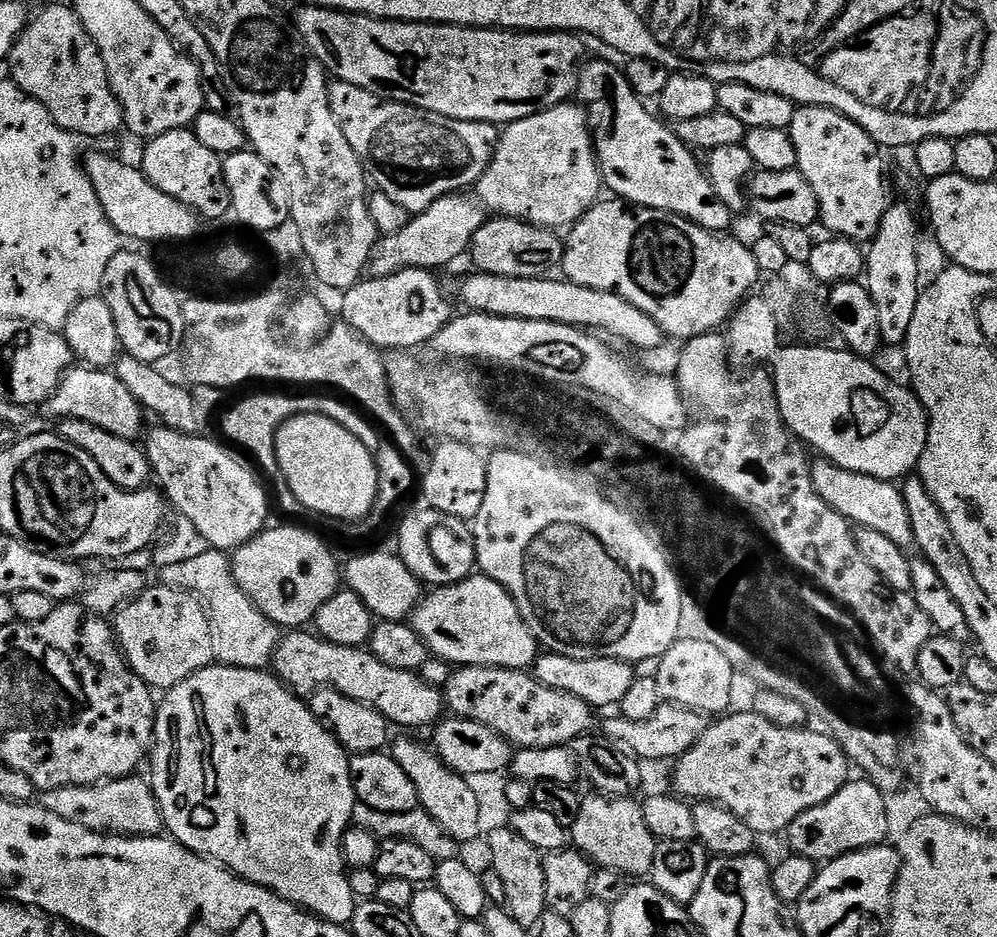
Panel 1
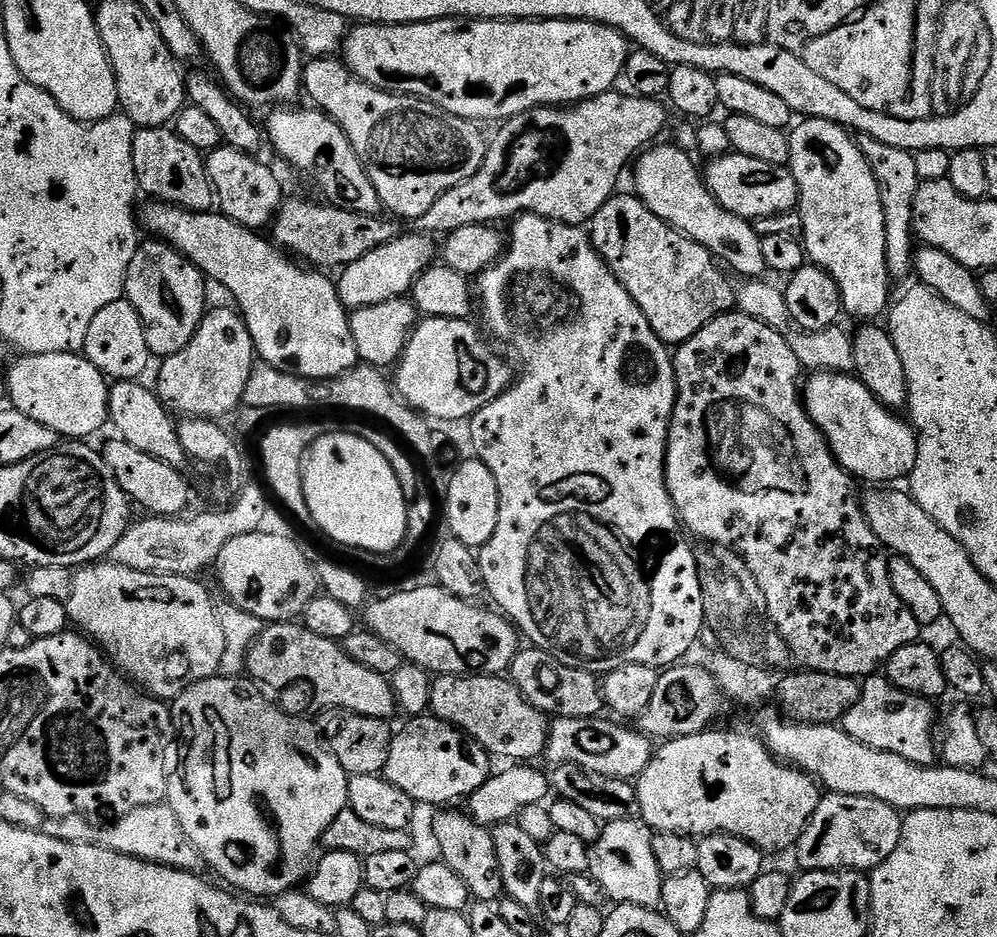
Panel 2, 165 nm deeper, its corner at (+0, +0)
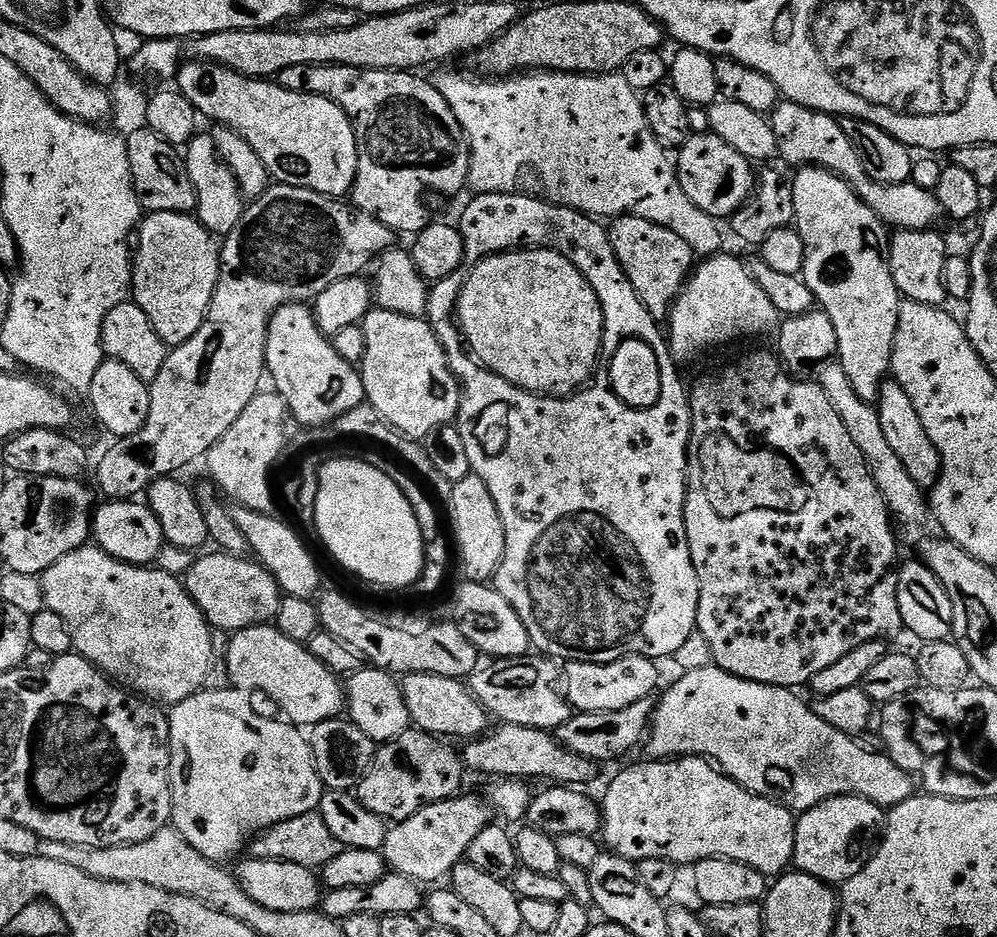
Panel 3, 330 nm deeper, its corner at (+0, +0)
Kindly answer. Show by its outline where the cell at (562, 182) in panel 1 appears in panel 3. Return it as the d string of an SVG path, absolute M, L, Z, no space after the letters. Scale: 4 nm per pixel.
M273 183L261 196L255 197L245 207L238 226L234 226L234 230L230 230L228 235L223 237L220 250L220 277L218 278L218 286L214 290L214 298L208 307L208 319L202 322L202 326L198 330L198 334L194 334L194 338L182 342L177 348L169 351L162 370L158 370L158 378L150 381L152 393L150 394L150 414L146 418L146 426L142 426L142 430L136 432L133 436L117 439L113 443L116 445L97 462L97 485L95 484L95 487L97 489L100 487L108 495L105 497L109 501L130 500L139 497L139 492L141 495L148 485L152 484L157 478L179 473L179 468L184 468L187 464L194 463L199 456L200 459L207 457L209 450L222 438L222 434L226 434L226 430L230 430L230 426L234 426L234 422L238 422L238 414L242 414L242 410L246 410L246 406L250 406L250 402L256 397L256 393L261 391L262 384L260 384L260 379L265 379L266 376L264 343L268 337L268 319L283 304L308 304L315 301L317 294L322 290L326 290L326 286L334 286L334 282L338 282L342 278L361 275L365 271L363 268L368 263L369 267L383 252L387 252L389 248L393 247L394 240L392 239L394 239L392 229L387 228L382 222L378 222L378 218L374 218L365 212L360 212L355 206L345 202L343 199L323 196L314 190L306 190L305 188L290 186L289 184Z

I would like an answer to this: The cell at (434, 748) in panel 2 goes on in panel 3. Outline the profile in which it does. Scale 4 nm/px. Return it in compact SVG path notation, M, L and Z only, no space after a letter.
M409 730L389 744L379 745L358 789L362 804L384 817L385 821L399 822L410 818L427 804L452 799L463 789L460 787L464 784L466 765L463 755L448 744L451 743L430 732Z

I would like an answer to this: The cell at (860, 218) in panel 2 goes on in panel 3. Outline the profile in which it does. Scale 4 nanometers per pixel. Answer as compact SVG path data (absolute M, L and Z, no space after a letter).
M804 166L797 172L800 173L796 177L793 175L790 183L792 185L792 193L794 194L794 214L796 215L794 227L800 233L802 242L806 246L806 262L804 263L802 278L806 282L806 286L810 286L815 303L827 314L830 322L834 322L834 334L838 334L836 356L839 359L842 370L846 370L846 378L850 378L850 386L854 386L854 390L858 390L858 398L862 398L868 404L875 405L880 393L880 387L883 386L885 380L889 379L890 376L892 351L894 350L894 334L898 330L898 310L902 303L902 297L899 290L896 289L894 274L890 270L890 262L888 261L889 229L878 218L878 214L874 214L874 210L870 210L870 206L866 206L866 202L860 200L860 196L849 186L847 180L843 180L840 176L836 176L824 168L815 166Z

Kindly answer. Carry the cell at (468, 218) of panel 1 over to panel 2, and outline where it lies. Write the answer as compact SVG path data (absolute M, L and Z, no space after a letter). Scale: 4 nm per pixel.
M397 234L390 242L378 246L378 250L370 250L370 254L358 258L358 262L343 265L339 273L340 280L337 279L335 285L345 308L355 310L366 306L378 306L378 302L398 300L411 293L418 277L434 260L434 248L432 252L432 244L428 241L431 239L424 234L411 235Z

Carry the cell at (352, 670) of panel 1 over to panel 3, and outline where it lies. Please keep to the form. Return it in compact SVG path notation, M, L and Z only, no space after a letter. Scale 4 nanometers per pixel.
M255 624L253 628L243 628L240 632L231 633L227 658L231 687L249 694L261 692L262 695L269 696L284 711L283 719L293 726L315 726L327 720L335 720L345 711L346 688L341 677L322 666L322 662L314 658L307 646L294 642L294 638L286 638L286 634L279 632L275 626Z

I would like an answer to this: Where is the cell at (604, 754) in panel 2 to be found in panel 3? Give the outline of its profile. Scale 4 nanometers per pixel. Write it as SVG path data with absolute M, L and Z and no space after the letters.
M497 723L483 736L467 741L463 745L462 755L465 765L471 771L473 768L476 772L485 772L488 776L496 776L492 778L511 778L525 782L548 780L544 782L555 782L560 786L584 786L587 780L595 778L596 768L598 768L597 761L588 760L587 757L580 756L562 747L551 731L542 728L531 728L530 726L514 726L513 724Z

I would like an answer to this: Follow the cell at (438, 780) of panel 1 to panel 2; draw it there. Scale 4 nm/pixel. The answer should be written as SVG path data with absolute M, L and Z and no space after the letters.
M452 810L441 811L444 813L432 824L436 844L440 847L439 859L446 866L450 866L450 870L454 870L454 874L458 874L462 882L466 882L469 897L489 902L499 901L504 892L504 883L502 874L496 869L491 831L463 811L460 811L461 813L448 811Z

